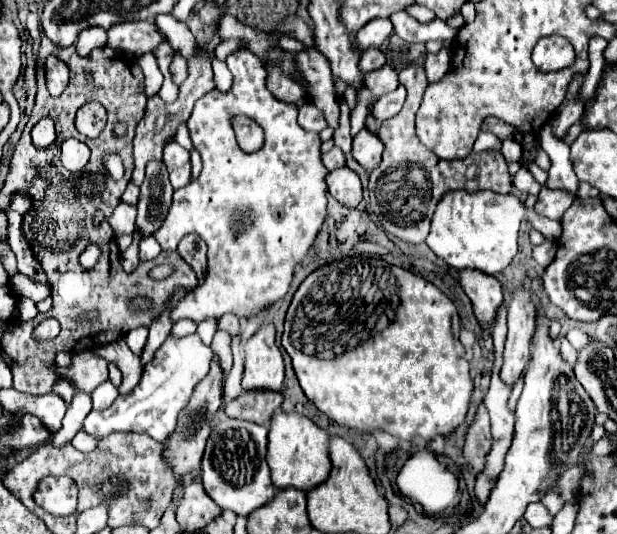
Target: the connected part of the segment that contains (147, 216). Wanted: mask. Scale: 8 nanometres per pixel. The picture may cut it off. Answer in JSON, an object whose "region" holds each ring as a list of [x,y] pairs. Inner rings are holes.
{"region":[[[149,160],[145,180],[141,184],[137,222],[135,222],[135,232],[139,232],[141,238],[153,236],[153,232],[161,228],[167,210],[173,202],[171,196],[173,196],[173,188],[165,164],[161,160]]]}

